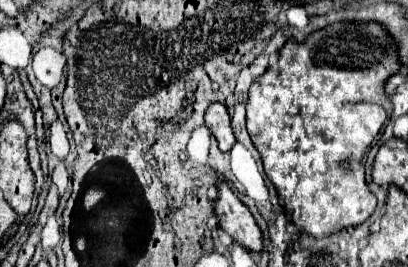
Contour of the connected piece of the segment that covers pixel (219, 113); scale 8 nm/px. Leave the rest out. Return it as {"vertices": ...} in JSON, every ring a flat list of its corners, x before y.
{"vertices":[[214,102,206,110,206,126,212,132,212,136,218,140,218,148,222,152,228,152,234,146,234,134,230,128,230,116,224,104]]}

